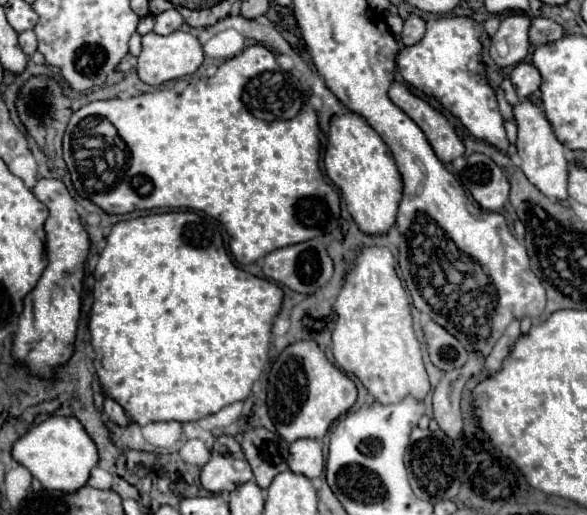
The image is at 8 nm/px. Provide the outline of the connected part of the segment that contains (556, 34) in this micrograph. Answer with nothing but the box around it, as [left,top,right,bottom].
[530,17,564,45]

